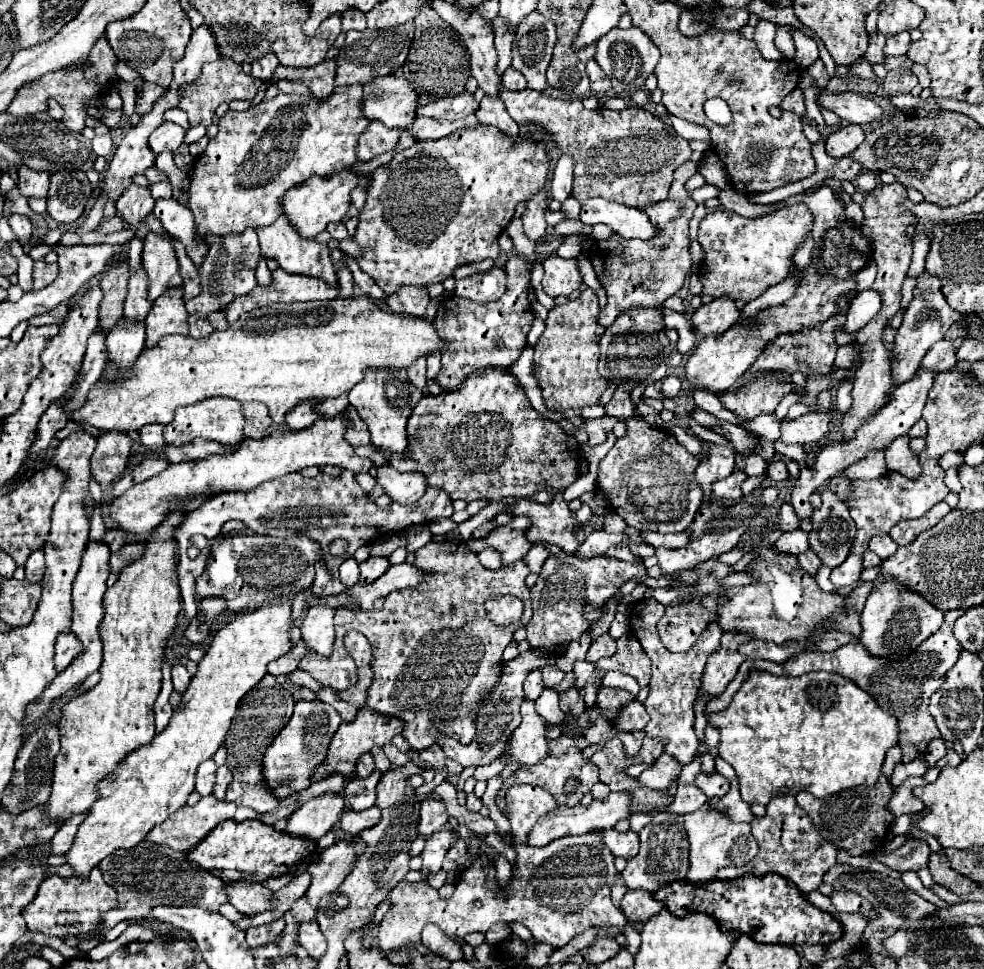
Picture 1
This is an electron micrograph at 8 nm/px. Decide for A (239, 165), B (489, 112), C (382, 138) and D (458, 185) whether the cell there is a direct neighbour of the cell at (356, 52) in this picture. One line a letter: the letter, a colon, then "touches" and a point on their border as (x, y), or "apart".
A: touches (348, 85)
B: apart
C: apart
D: apart

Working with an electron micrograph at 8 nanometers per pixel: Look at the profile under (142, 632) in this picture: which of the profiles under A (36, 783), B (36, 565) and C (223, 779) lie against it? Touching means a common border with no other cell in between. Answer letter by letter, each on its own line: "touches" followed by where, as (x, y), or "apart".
A: touches (53, 765)
B: apart
C: apart

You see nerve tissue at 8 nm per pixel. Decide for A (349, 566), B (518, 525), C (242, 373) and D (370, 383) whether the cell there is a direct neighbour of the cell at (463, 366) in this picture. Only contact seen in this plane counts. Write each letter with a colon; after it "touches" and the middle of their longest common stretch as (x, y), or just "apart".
A: apart
B: apart
C: touches (439, 335)
D: apart

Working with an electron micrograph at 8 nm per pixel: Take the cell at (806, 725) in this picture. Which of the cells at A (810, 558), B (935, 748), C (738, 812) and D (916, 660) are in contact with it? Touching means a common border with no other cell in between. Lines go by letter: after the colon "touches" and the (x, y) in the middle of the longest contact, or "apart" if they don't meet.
A: apart
B: apart
C: touches (742, 798)
D: touches (813, 671)

